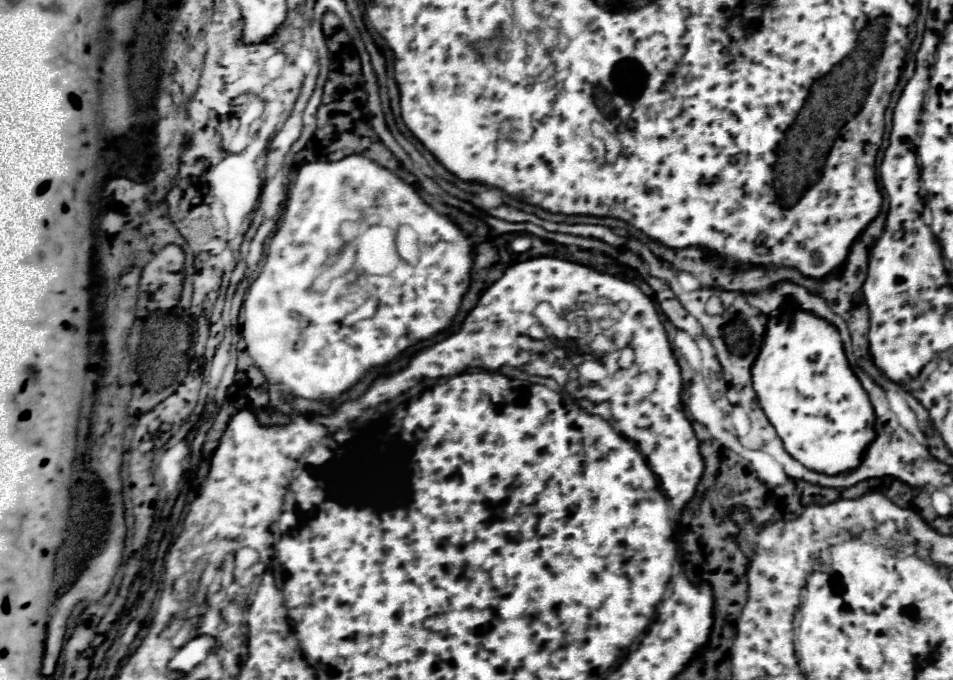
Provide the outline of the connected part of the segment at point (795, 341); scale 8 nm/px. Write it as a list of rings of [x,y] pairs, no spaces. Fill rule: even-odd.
[[[794,310],[784,314],[780,320],[768,322],[764,346],[752,366],[752,382],[758,394],[758,402],[776,428],[776,434],[780,436],[786,452],[808,470],[824,472],[828,476],[850,472],[852,468],[856,468],[856,464],[860,464],[864,448],[868,448],[868,444],[872,444],[872,440],[876,438],[876,416],[872,412],[872,404],[862,384],[848,366],[840,334],[836,332],[836,328],[832,328],[832,324],[812,316],[810,312]]]

